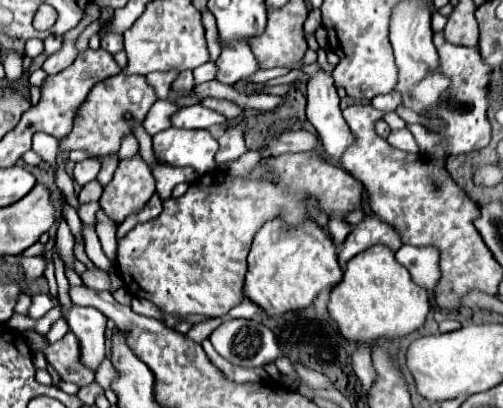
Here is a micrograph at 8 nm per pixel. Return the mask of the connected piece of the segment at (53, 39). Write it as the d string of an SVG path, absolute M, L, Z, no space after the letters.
M50 35L50 37L44 39L44 53L46 53L46 57L54 55L60 49L62 49L62 37L60 35Z

